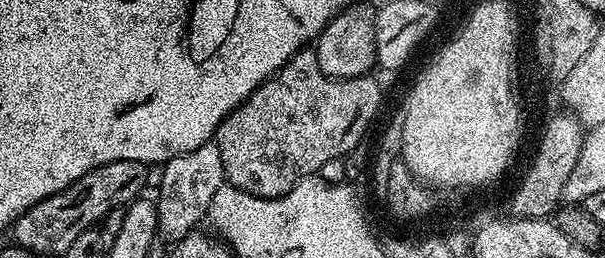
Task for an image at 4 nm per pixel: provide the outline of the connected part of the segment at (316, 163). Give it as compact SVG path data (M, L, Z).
M300 50L275 76L268 77L239 108L233 108L233 110L222 119L222 125L216 133L216 143L219 148L220 159L223 162L223 174L225 179L233 188L239 188L253 196L263 196L266 200L274 200L277 196L288 194L299 182L306 180L309 176L318 176L324 165L328 162L346 158L346 155L365 138L366 131L369 130L370 123L373 122L374 115L377 114L378 107L382 104L382 88L373 80L374 78L373 75L367 74L365 76L357 76L356 78L340 78L337 80L328 74L324 74L324 70L320 70L320 62L316 58L316 54L313 50Z

